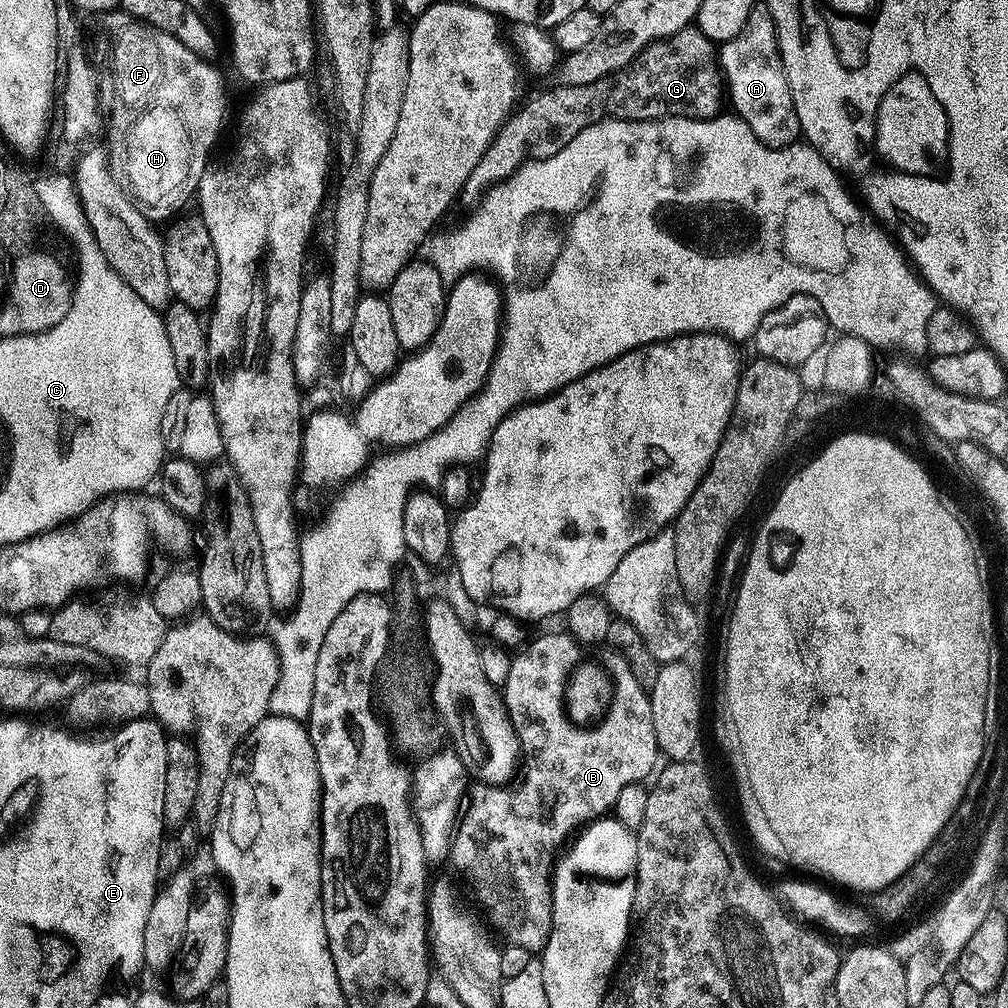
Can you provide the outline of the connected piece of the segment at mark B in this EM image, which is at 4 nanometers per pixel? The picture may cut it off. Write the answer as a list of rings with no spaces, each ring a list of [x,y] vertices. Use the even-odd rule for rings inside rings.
[[[561,630],[561,632],[548,632],[545,636],[538,637],[532,645],[530,644],[523,650],[517,651],[511,657],[509,677],[506,678],[506,682],[502,687],[502,699],[504,701],[504,711],[508,714],[508,721],[512,724],[513,731],[516,732],[519,751],[523,755],[525,752],[526,755],[533,756],[536,760],[528,760],[525,764],[523,761],[522,770],[524,766],[524,777],[521,780],[513,779],[511,782],[502,784],[481,784],[476,782],[467,789],[466,803],[463,805],[458,817],[458,823],[454,829],[450,861],[452,860],[453,866],[472,883],[472,888],[476,891],[476,900],[484,907],[485,913],[483,912],[483,915],[486,917],[486,920],[486,915],[488,915],[489,921],[487,920],[487,923],[490,925],[491,931],[501,941],[504,939],[504,942],[507,942],[509,945],[524,947],[531,954],[536,954],[546,946],[548,935],[552,929],[550,869],[553,867],[554,857],[557,855],[558,849],[565,843],[564,838],[568,834],[570,836],[579,826],[601,819],[605,814],[611,813],[614,802],[618,800],[618,793],[623,787],[647,781],[647,776],[650,775],[649,777],[651,777],[654,769],[657,767],[656,756],[658,757],[658,749],[654,738],[654,718],[652,717],[652,701],[649,693],[640,685],[638,678],[634,678],[634,673],[630,671],[630,666],[621,652],[617,652],[611,646],[596,646],[591,650],[586,650],[585,645],[564,630]],[[544,652],[552,652],[552,657],[549,660],[544,660]]]

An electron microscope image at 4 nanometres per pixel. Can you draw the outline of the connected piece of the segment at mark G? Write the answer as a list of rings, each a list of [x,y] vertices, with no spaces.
[[[695,26],[683,28],[669,40],[660,40],[659,43],[652,44],[643,62],[637,62],[622,72],[615,72],[598,82],[564,84],[559,87],[552,88],[549,92],[538,93],[525,108],[523,105],[509,117],[492,141],[492,145],[486,150],[486,154],[478,158],[478,166],[470,170],[470,178],[466,178],[466,186],[458,197],[461,205],[464,203],[468,210],[475,209],[493,188],[510,179],[526,161],[545,160],[558,154],[558,150],[562,150],[562,146],[566,146],[570,138],[582,134],[582,130],[586,130],[586,126],[591,124],[601,124],[603,120],[665,120],[668,116],[710,120],[721,111],[720,100],[722,104],[722,76],[718,71],[717,49],[713,41],[707,40]]]

